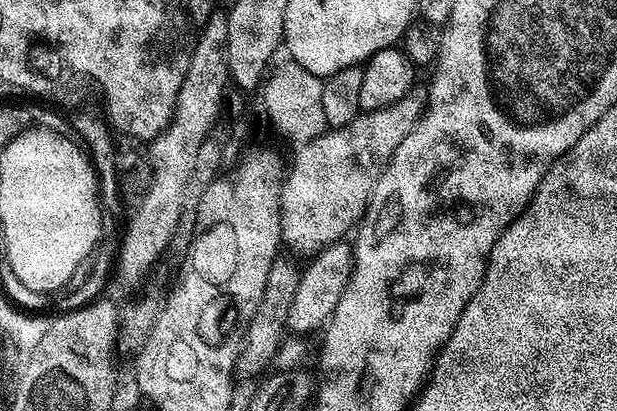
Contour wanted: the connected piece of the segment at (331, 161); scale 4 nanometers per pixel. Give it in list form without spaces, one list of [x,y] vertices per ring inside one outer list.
[[[423,91],[407,92],[398,102],[387,104],[385,108],[376,108],[373,112],[364,112],[341,128],[328,128],[322,135],[314,138],[309,144],[299,145],[296,157],[292,160],[292,169],[287,169],[280,189],[280,238],[283,247],[297,252],[300,256],[315,257],[331,244],[343,241],[344,236],[353,231],[364,219],[368,200],[378,178],[390,162],[394,150],[402,146],[402,138],[414,130],[416,121],[424,113],[426,96]]]

